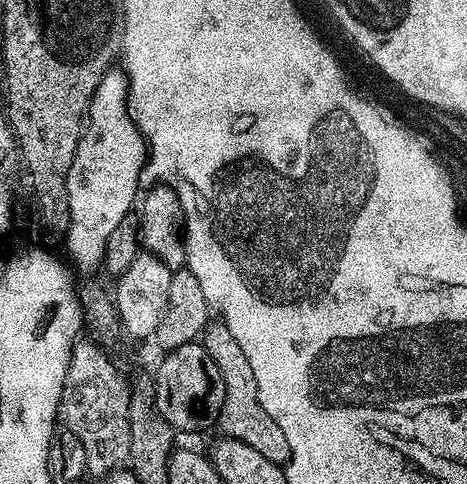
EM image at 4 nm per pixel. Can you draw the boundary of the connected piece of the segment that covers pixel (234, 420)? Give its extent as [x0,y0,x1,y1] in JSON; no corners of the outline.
[203,320,289,464]

